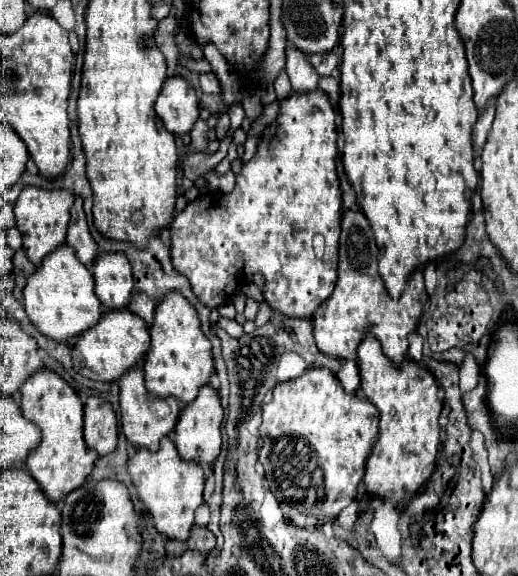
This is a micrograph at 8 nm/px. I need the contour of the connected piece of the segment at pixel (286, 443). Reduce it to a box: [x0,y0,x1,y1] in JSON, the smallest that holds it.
[260,367,378,525]

